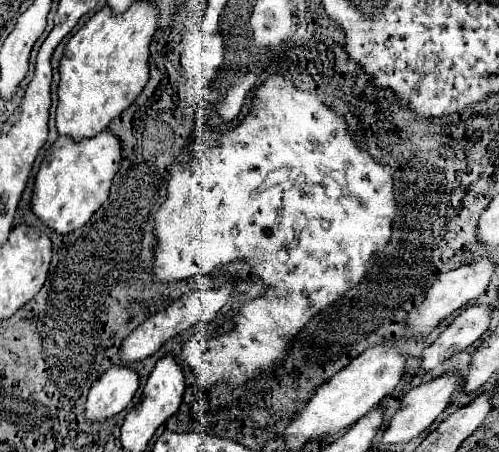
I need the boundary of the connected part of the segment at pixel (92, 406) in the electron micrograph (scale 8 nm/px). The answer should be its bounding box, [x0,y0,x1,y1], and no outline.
[85,368,139,422]

